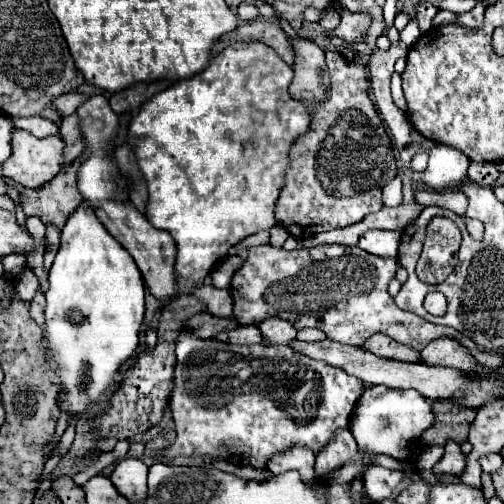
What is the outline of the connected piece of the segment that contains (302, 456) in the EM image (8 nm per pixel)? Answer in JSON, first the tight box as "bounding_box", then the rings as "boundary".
{"bounding_box":[267,448,317,486],"boundary":[[[291,448],[281,456],[273,456],[273,460],[269,460],[267,464],[267,470],[275,476],[295,470],[301,474],[301,480],[305,480],[307,486],[315,486],[317,480],[313,478],[315,476],[313,466],[315,466],[315,454],[309,448]]]}

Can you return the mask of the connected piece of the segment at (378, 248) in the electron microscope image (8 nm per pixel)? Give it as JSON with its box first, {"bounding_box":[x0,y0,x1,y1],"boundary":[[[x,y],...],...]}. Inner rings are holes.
{"bounding_box":[359,230,399,258],"boundary":[[[369,230],[359,238],[359,248],[363,248],[369,254],[383,256],[383,258],[395,258],[399,248],[399,232],[389,230]]]}

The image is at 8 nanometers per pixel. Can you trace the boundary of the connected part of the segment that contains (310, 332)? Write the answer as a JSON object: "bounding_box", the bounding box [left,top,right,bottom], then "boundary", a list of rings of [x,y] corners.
{"bounding_box":[296,328,325,342],"boundary":[[[305,328],[297,333],[296,338],[306,342],[323,341],[325,333],[317,328]]]}

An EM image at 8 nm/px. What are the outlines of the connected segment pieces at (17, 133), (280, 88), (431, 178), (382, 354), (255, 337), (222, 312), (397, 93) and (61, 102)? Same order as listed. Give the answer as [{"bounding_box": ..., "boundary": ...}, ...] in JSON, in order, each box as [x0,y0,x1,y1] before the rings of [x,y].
[{"bounding_box":[1,130,63,188],"boundary":[[[13,130],[11,156],[1,164],[1,172],[21,186],[39,188],[59,174],[63,146],[57,136],[37,138],[27,130]]]},{"bounding_box":[127,42,309,282],"boundary":[[[249,42],[249,44],[231,44],[227,46],[221,54],[217,54],[209,66],[199,72],[197,76],[189,78],[189,80],[181,80],[173,86],[169,86],[167,90],[155,94],[151,100],[143,102],[141,110],[137,116],[133,116],[133,120],[129,122],[129,128],[127,128],[127,144],[131,146],[133,150],[133,156],[135,156],[135,162],[143,174],[143,180],[147,184],[147,192],[149,192],[149,198],[147,198],[147,206],[145,206],[145,214],[147,214],[147,220],[155,226],[155,228],[161,228],[161,230],[167,230],[173,240],[175,240],[175,246],[177,246],[177,256],[175,256],[175,272],[181,276],[181,278],[187,278],[191,282],[201,282],[207,274],[211,274],[211,270],[215,268],[217,262],[221,262],[229,250],[239,244],[243,238],[251,236],[251,234],[257,234],[259,230],[269,230],[277,224],[277,218],[275,218],[275,202],[285,186],[285,174],[287,170],[291,168],[291,160],[289,160],[289,150],[291,150],[291,144],[297,140],[297,136],[303,136],[309,132],[309,112],[305,108],[305,104],[301,100],[295,100],[287,86],[293,78],[293,70],[281,60],[281,56],[269,48],[267,44],[263,42]]]},{"bounding_box":[415,144,469,192],"boundary":[[[433,144],[429,150],[427,168],[423,172],[417,172],[415,178],[419,178],[419,184],[435,192],[459,190],[467,178],[467,166],[469,158],[463,152],[445,144]]]},{"bounding_box":[361,334,419,362],"boundary":[[[373,334],[365,344],[361,346],[363,350],[379,356],[379,358],[389,358],[389,360],[401,360],[401,362],[419,362],[419,352],[405,346],[397,344],[385,334]]]},{"bounding_box":[225,326,263,344],"boundary":[[[239,326],[235,330],[229,330],[225,340],[231,344],[257,344],[263,340],[263,336],[257,326]]]},{"bounding_box":[191,286,235,318],"boundary":[[[199,286],[199,288],[193,288],[191,294],[197,298],[197,300],[203,300],[205,306],[207,306],[207,312],[211,316],[219,316],[219,318],[235,318],[233,316],[233,310],[229,308],[229,292],[227,290],[219,290],[215,286]]]},{"bounding_box":[391,72,407,112],"boundary":[[[397,72],[393,73],[392,79],[391,79],[391,95],[393,98],[394,103],[404,112],[407,110],[407,102],[403,94],[402,90],[402,80],[401,75]]]},{"bounding_box":[53,92,87,116],"boundary":[[[69,92],[69,94],[61,94],[53,100],[53,106],[57,108],[57,112],[61,112],[61,116],[71,116],[73,114],[73,108],[77,108],[77,104],[81,104],[81,100],[85,100],[87,96],[85,94],[75,94],[75,92]]]}]

